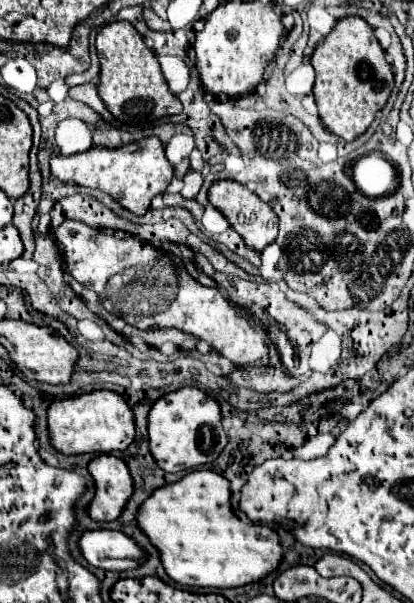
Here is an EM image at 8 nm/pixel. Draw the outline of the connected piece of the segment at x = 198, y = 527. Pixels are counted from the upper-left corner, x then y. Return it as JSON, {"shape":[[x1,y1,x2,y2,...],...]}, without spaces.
{"shape":[[190,471,180,481,166,483,152,491,152,495,142,501,136,513,138,529,150,539,150,543,160,553,160,563,168,577,180,585,188,587,242,587,260,581,264,575,274,571,280,563,278,533,256,523,250,523,244,515,236,515,230,505,230,483,214,471]]}

